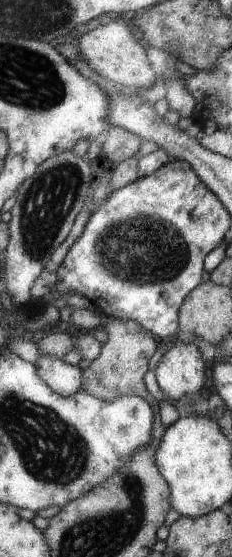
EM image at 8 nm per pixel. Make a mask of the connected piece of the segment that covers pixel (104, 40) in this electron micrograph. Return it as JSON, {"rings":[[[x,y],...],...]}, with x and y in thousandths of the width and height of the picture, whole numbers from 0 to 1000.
{"rings":[[[491,29],[487,38],[440,47],[397,50],[397,56],[353,61],[328,72],[328,93],[362,111],[440,140],[491,147],[526,158],[578,162],[634,162],[655,158],[681,144],[681,136],[655,129],[638,104],[621,101],[621,86],[578,72],[578,61],[513,38],[513,29]]]}

